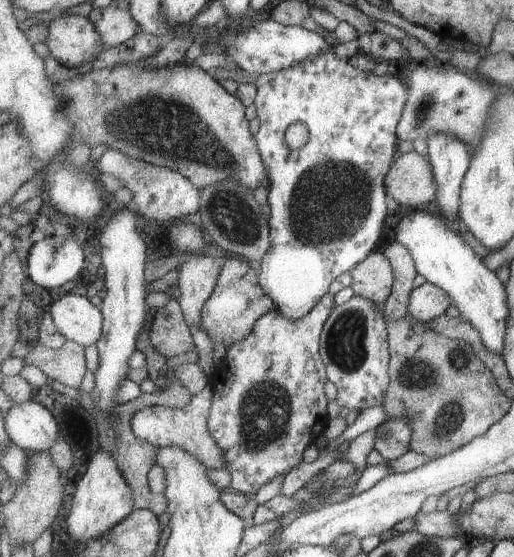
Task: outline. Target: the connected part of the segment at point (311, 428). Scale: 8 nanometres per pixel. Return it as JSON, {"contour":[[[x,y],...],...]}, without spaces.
{"contour":[[[328,293],[300,320],[286,318],[274,308],[258,319],[246,340],[230,346],[210,376],[215,393],[208,428],[228,460],[233,475],[231,490],[254,495],[276,476],[292,472],[302,462],[306,448],[325,432],[334,416],[334,407],[325,391],[329,377],[321,355],[321,336],[334,307],[334,294]]]}

